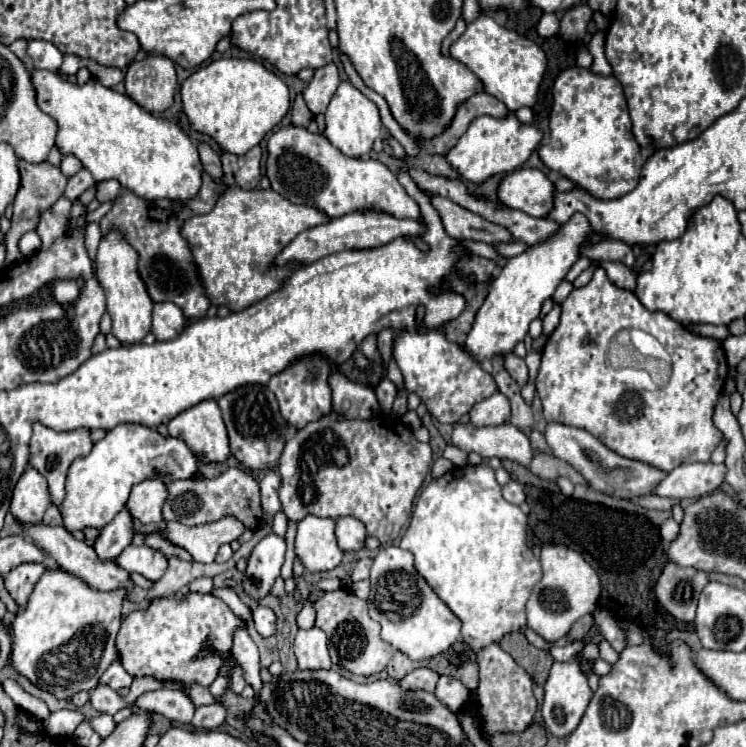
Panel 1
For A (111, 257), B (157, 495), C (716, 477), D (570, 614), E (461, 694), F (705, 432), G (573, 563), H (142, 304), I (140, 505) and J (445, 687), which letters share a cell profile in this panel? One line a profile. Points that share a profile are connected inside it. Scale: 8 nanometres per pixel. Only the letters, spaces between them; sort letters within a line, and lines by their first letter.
A H
B I
C
D G
E J
F

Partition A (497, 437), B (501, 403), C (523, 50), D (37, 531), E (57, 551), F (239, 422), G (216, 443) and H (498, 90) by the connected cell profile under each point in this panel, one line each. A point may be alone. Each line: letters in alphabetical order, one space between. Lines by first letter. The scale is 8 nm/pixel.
A
B
C H
D E
F
G

